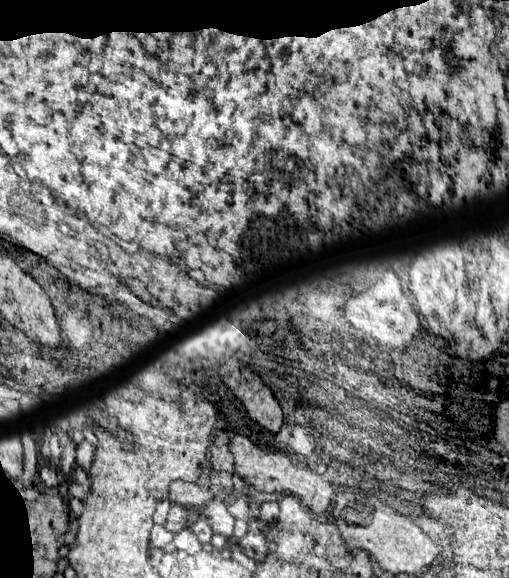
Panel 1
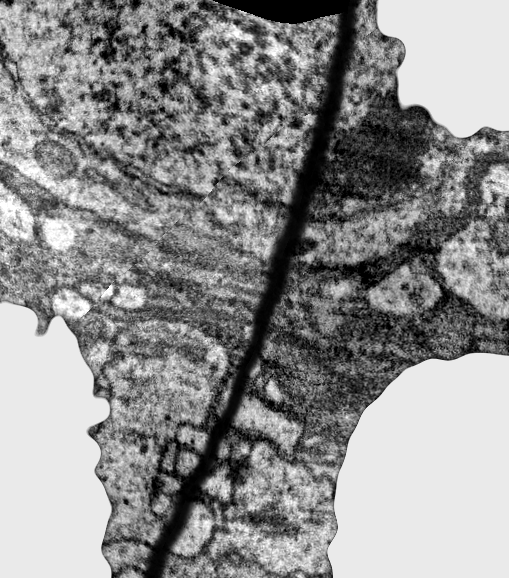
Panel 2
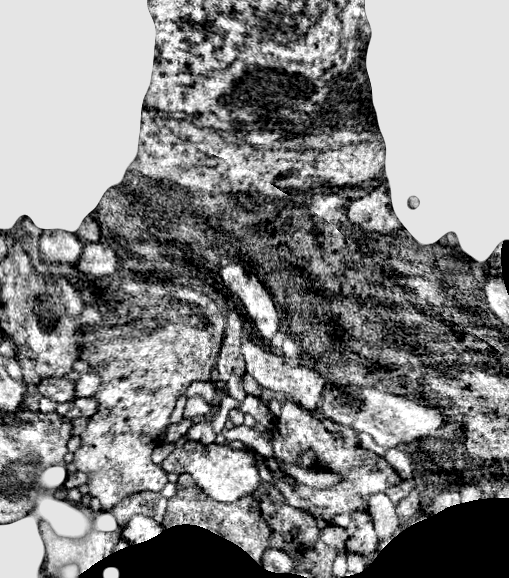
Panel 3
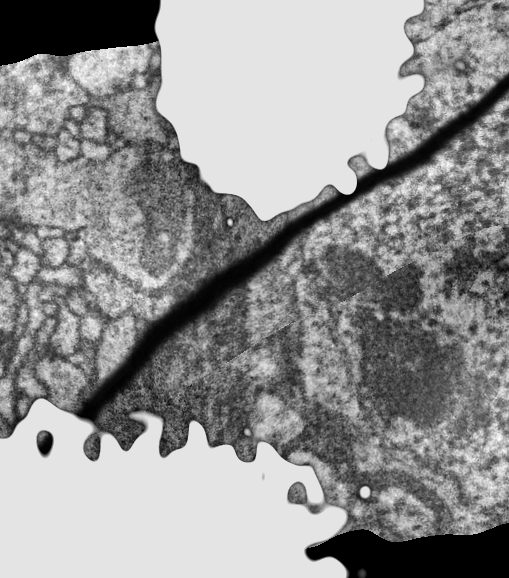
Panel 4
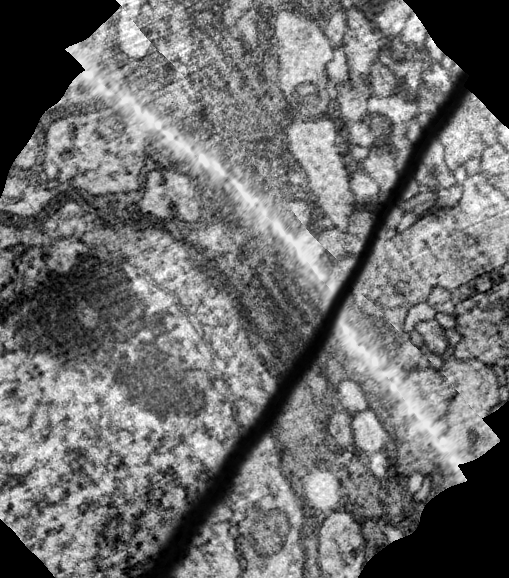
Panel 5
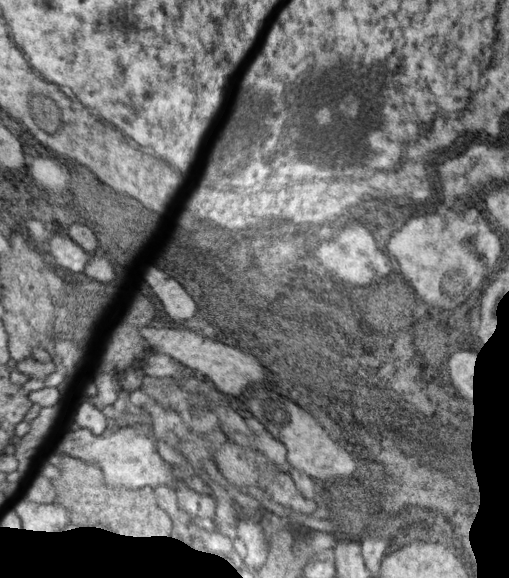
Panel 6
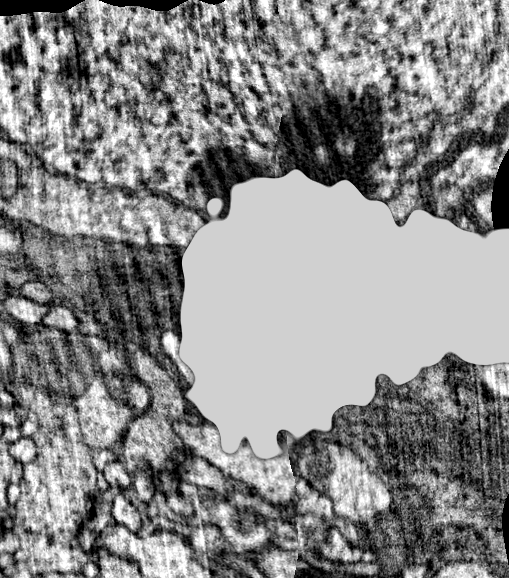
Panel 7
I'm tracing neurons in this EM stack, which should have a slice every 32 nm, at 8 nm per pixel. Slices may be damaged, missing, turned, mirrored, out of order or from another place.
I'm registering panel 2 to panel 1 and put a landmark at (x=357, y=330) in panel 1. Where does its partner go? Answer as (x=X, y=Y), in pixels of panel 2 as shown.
(x=376, y=313)

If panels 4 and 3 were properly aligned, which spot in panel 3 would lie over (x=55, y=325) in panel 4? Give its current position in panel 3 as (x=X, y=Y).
(x=253, y=420)

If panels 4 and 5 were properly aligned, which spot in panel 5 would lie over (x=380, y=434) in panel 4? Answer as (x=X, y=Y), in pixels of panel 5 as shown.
(x=76, y=240)

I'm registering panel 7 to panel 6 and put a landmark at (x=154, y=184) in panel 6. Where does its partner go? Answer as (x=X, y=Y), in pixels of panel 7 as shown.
(x=107, y=212)

